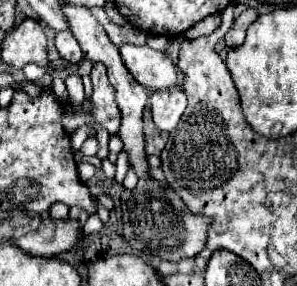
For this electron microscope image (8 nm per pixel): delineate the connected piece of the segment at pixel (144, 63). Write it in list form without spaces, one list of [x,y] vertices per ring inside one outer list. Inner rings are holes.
[[[119,45],[121,59],[129,73],[147,89],[169,89],[181,85],[181,73],[165,53],[159,53],[147,45]]]

